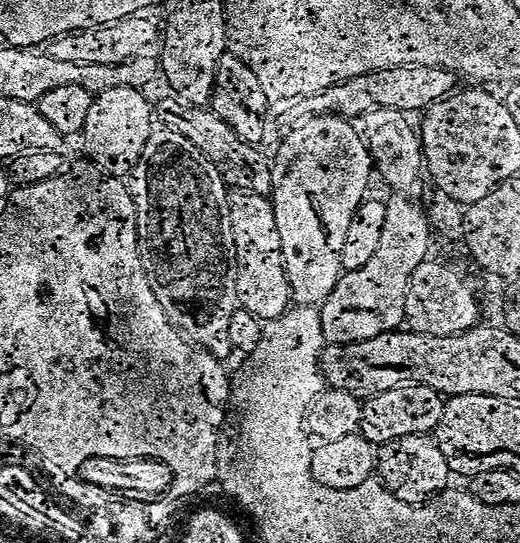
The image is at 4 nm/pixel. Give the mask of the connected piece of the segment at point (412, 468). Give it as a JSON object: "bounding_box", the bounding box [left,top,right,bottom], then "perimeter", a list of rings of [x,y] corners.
{"bounding_box":[377,435,450,505],"perimeter":[[[407,435],[407,439],[395,439],[377,450],[377,472],[382,485],[393,496],[408,505],[426,504],[450,488],[449,464],[439,451],[439,443],[433,435]]]}

